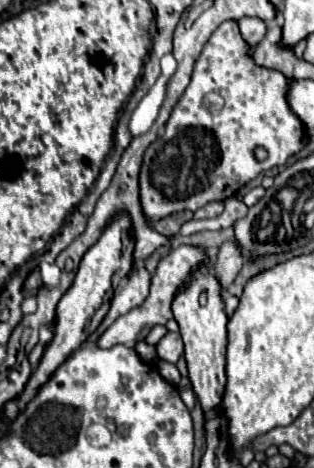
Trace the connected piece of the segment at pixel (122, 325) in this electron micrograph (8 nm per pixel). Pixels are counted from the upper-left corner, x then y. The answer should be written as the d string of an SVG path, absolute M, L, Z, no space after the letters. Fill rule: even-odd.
M181 245L181 247L173 249L167 257L163 257L163 259L157 263L155 273L151 275L151 287L149 287L147 299L145 299L139 307L135 307L135 309L127 311L125 315L117 317L117 319L113 321L113 325L111 325L109 329L105 329L103 337L97 339L97 345L99 345L101 349L109 349L109 347L119 345L119 343L121 343L121 345L127 345L127 347L135 347L139 341L143 341L143 337L149 333L149 329L151 329L153 325L165 325L165 323L171 319L171 299L173 299L175 293L187 283L189 275L193 273L193 269L195 269L199 263L205 263L205 265L211 263L207 251L205 251L205 249L197 249L197 247L187 247L187 245Z

